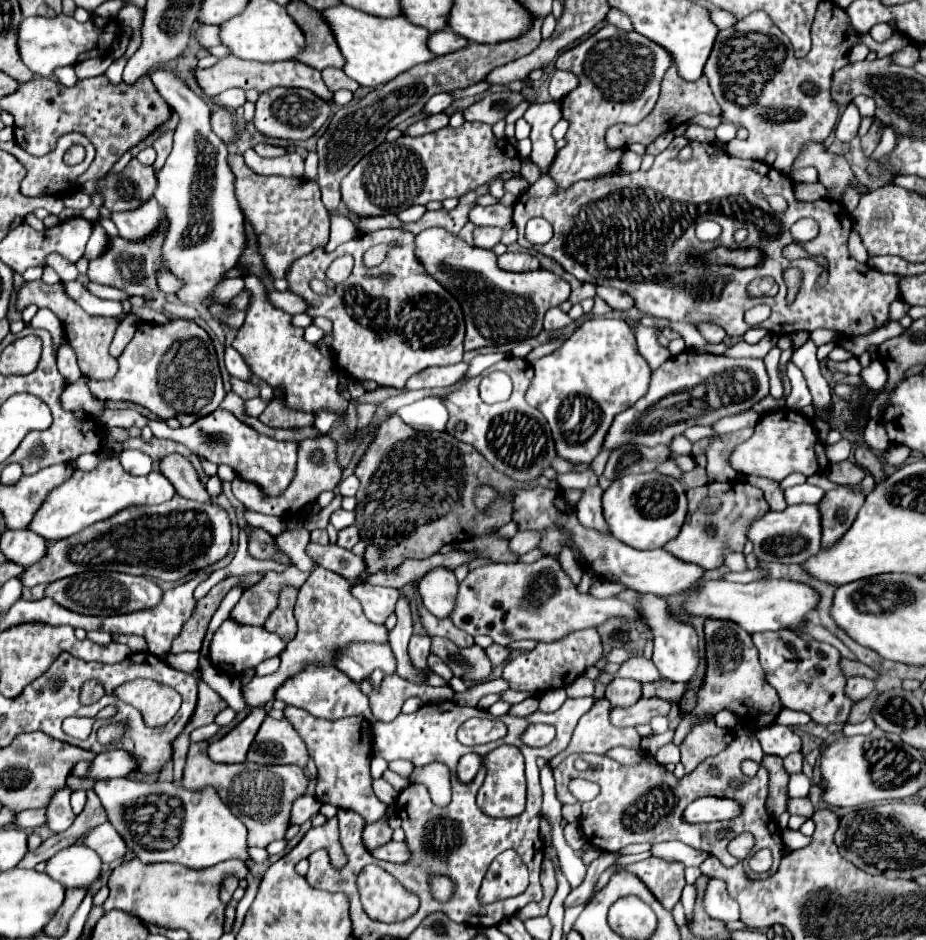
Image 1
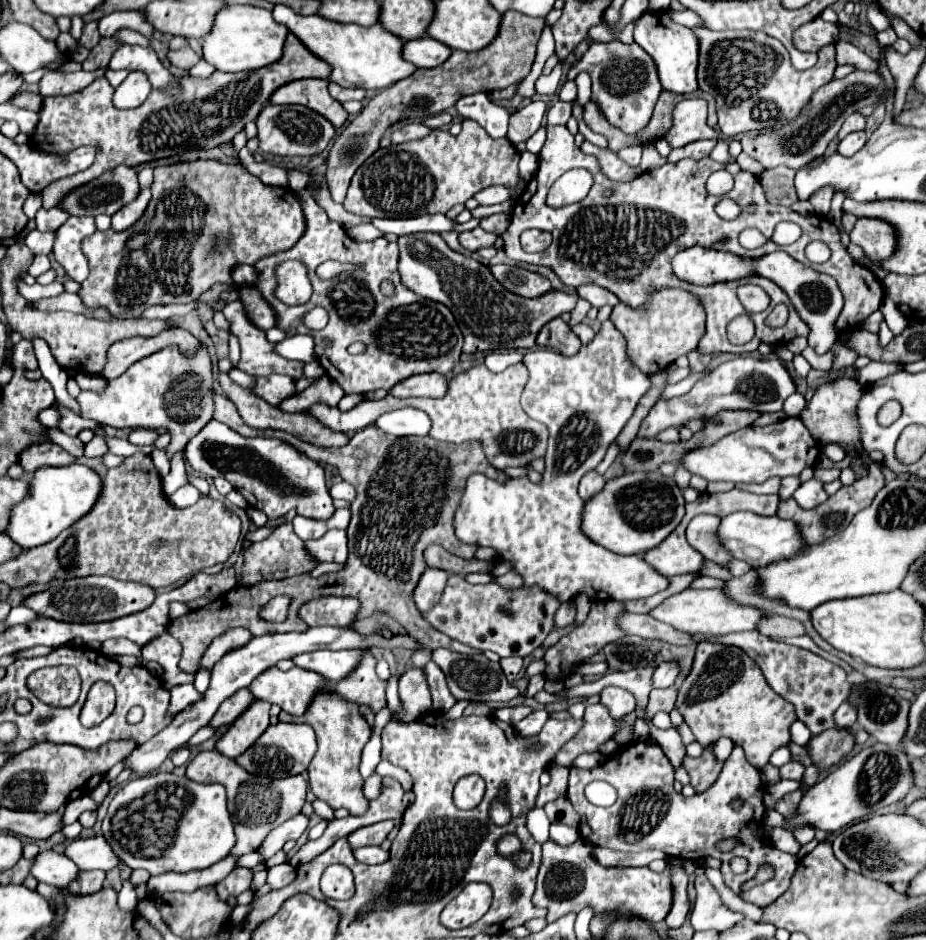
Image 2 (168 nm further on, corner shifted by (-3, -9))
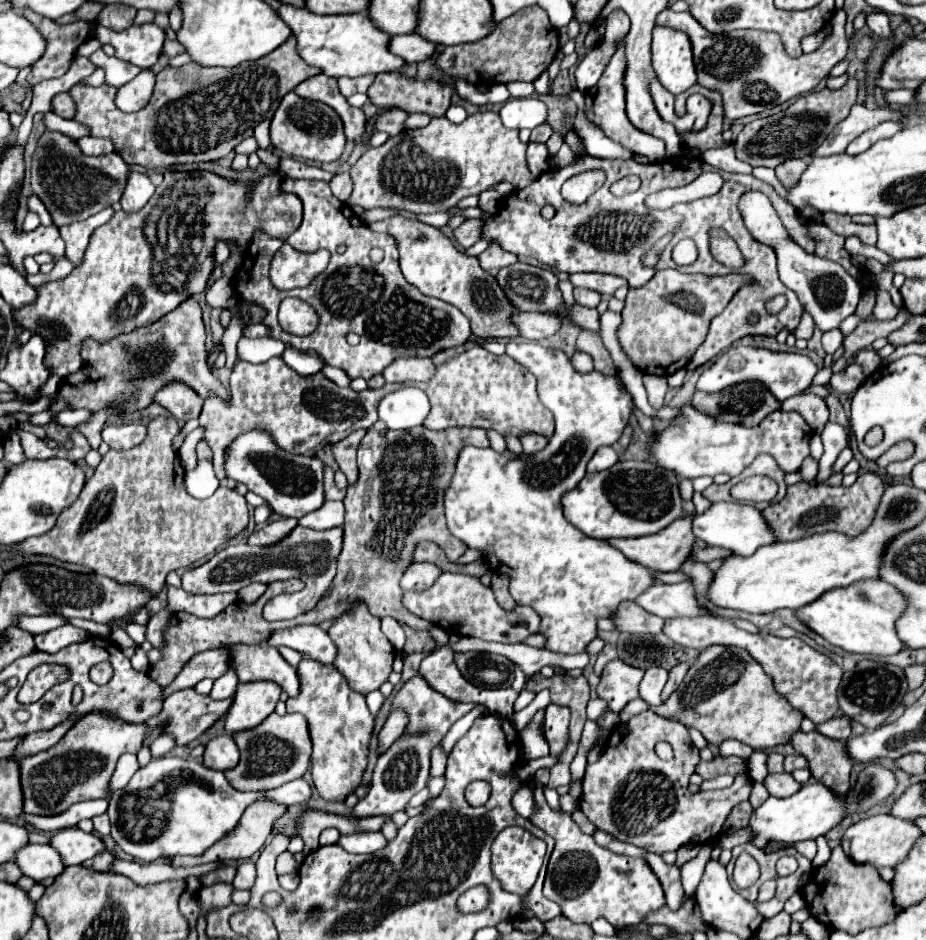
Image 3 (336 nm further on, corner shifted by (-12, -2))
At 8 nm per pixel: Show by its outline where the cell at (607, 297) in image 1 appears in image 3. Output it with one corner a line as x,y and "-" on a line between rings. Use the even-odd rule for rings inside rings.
582,272
582,274
572,274
570,282
580,288
588,288
594,292
600,292
602,296
612,296
620,286
626,284
624,278
612,276
612,274
596,274
596,272

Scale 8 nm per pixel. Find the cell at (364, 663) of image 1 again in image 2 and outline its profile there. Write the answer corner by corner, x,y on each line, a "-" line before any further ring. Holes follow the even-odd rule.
345,649
345,651
311,651
311,653
301,653
295,655
293,661
297,667
315,671
323,675
329,683
337,683
345,675
349,675
359,659
363,657
361,649

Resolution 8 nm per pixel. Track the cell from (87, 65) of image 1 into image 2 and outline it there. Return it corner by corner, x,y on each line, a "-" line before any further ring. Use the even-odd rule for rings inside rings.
49,71
39,81
39,95
49,97
49,95
77,93
77,91
85,89
89,83
93,83
99,75
103,75
103,73
101,71
95,71
95,73
89,73
89,71
75,71
75,73

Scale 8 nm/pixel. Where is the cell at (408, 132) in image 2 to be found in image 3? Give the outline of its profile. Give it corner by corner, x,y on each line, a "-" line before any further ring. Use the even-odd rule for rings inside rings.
394,108
394,110
390,110
390,112
386,112
386,114
382,114
378,118
376,130
382,130
382,132
388,132
390,136
396,136
396,134
400,134
400,132
406,130
404,124
406,124
408,116
410,116
408,112
400,110
400,108

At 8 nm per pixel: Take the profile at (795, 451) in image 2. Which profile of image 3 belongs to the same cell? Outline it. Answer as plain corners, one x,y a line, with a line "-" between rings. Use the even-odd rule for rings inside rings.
686,404
682,406
682,416
672,420
672,424
656,436
656,440
650,446
650,452
654,454
654,458
662,468
674,470
682,478
716,476
716,474
738,476
760,454
770,454
784,472
798,472
804,458
810,456
808,450
810,436
812,436
810,428
798,412
776,410
768,414
758,426
746,428
742,424
716,422
714,418

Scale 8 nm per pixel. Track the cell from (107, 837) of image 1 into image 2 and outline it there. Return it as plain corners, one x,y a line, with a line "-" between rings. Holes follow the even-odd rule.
103,835
89,837
89,839
75,839
67,843
65,855
79,867
79,869
103,869
109,871
119,865
117,855
107,847

